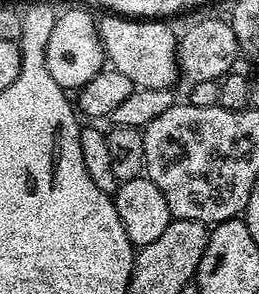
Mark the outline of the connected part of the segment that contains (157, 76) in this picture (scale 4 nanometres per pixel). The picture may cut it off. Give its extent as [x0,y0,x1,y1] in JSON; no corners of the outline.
[98,16,180,90]

